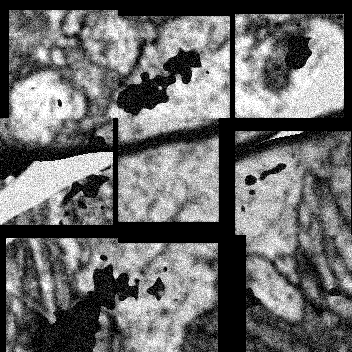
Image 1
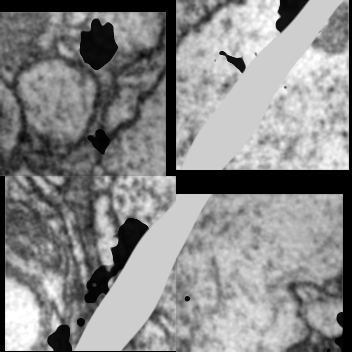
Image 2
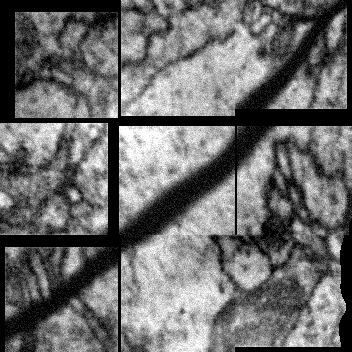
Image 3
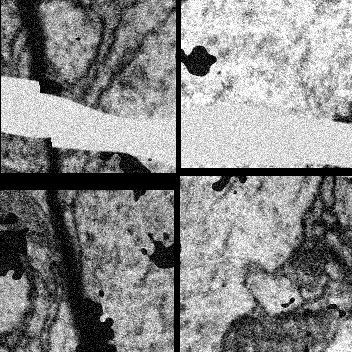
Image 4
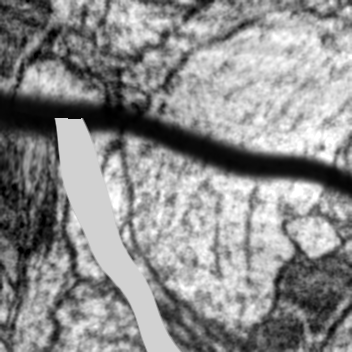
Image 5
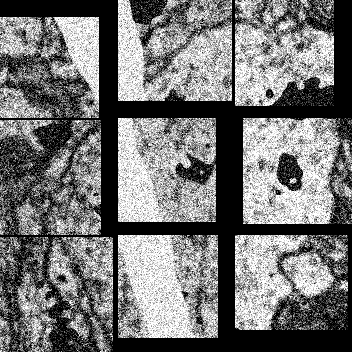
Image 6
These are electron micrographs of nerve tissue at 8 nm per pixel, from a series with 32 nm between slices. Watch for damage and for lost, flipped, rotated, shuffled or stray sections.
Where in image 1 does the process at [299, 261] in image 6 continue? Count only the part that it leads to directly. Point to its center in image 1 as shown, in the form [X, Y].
[269, 290]

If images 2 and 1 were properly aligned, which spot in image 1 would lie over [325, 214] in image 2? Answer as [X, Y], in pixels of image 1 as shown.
[269, 196]

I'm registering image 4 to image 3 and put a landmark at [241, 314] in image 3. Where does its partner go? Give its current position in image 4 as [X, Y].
[262, 333]

